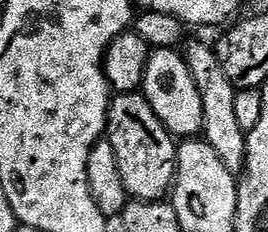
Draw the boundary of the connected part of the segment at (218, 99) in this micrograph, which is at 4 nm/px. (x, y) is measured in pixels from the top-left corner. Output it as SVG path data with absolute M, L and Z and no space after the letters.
M194 40L188 44L184 48L186 65L198 84L204 102L205 122L202 131L204 139L212 146L212 150L216 150L216 154L220 154L224 166L228 166L230 172L241 173L246 166L247 131L241 128L236 118L235 86L228 78L228 74L224 74L224 66L220 66L218 53L211 45L209 48L202 40Z

